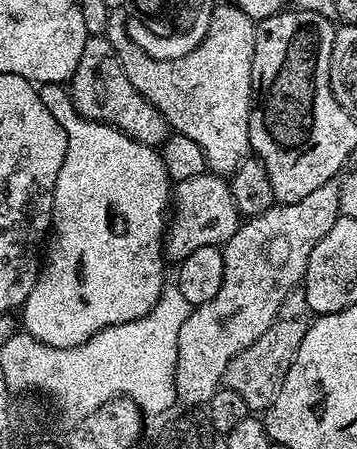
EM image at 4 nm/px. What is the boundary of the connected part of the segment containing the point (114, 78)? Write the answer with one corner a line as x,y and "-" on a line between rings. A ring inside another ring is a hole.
104,35
86,36
83,55
79,55
79,63
67,82
67,88
73,98
73,105
84,117
114,125
116,129
123,131
131,139
142,141
144,145
159,147
171,132
165,116
148,99
139,95
135,87
131,87
131,79
123,75
123,67
108,37

